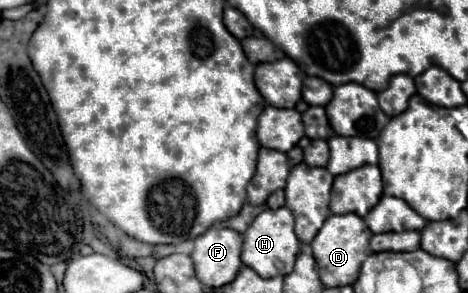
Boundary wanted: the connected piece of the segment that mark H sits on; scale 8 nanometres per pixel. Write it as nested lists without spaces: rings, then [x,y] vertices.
[[[286,207],[264,209],[244,233],[242,261],[246,267],[254,269],[260,277],[276,277],[290,273],[298,251],[300,251],[300,241],[294,233],[294,215]]]

